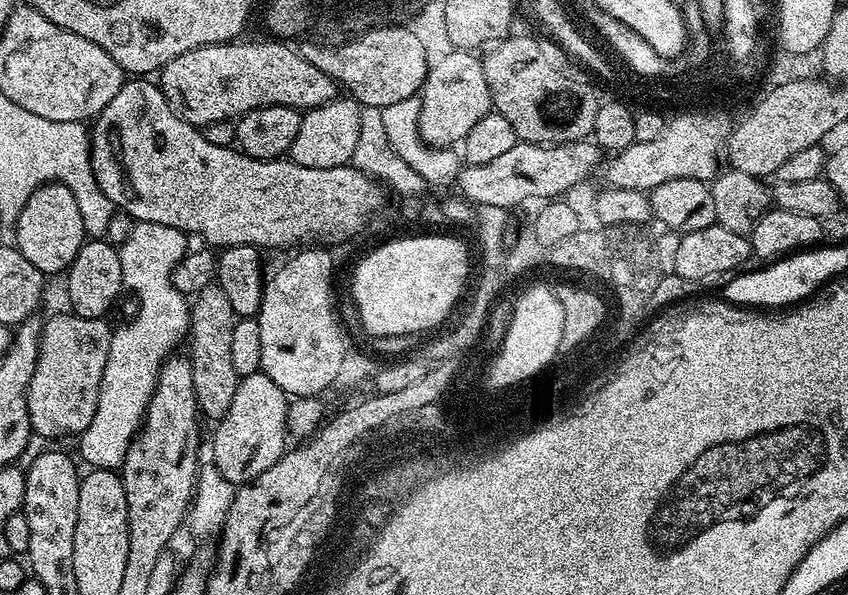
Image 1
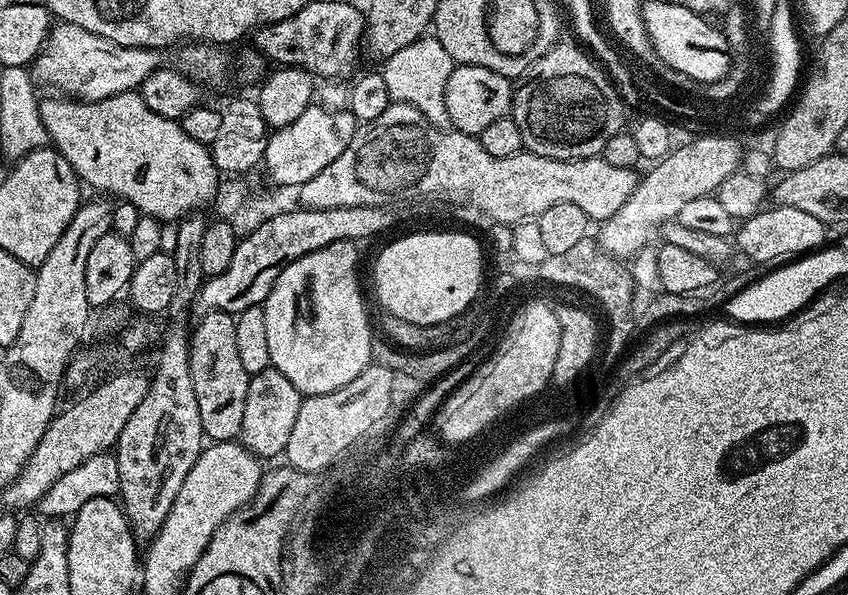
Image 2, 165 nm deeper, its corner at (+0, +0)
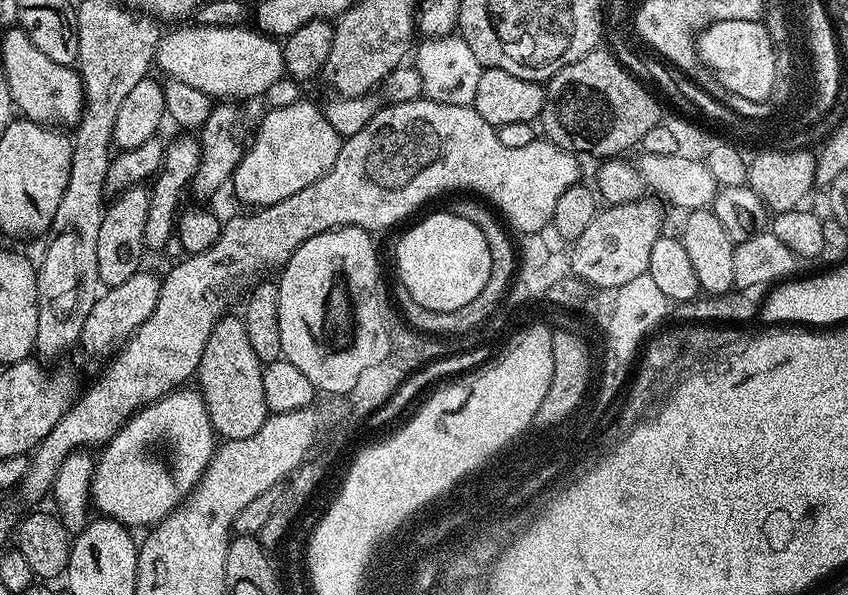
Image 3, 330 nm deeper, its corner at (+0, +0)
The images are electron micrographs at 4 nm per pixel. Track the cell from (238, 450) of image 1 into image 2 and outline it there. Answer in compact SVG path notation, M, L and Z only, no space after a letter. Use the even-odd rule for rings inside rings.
M269 366L258 374L254 374L248 381L246 390L246 407L242 414L242 430L238 440L244 447L250 449L257 458L264 456L278 457L285 451L290 439L290 432L297 421L301 403L300 391L277 368Z

